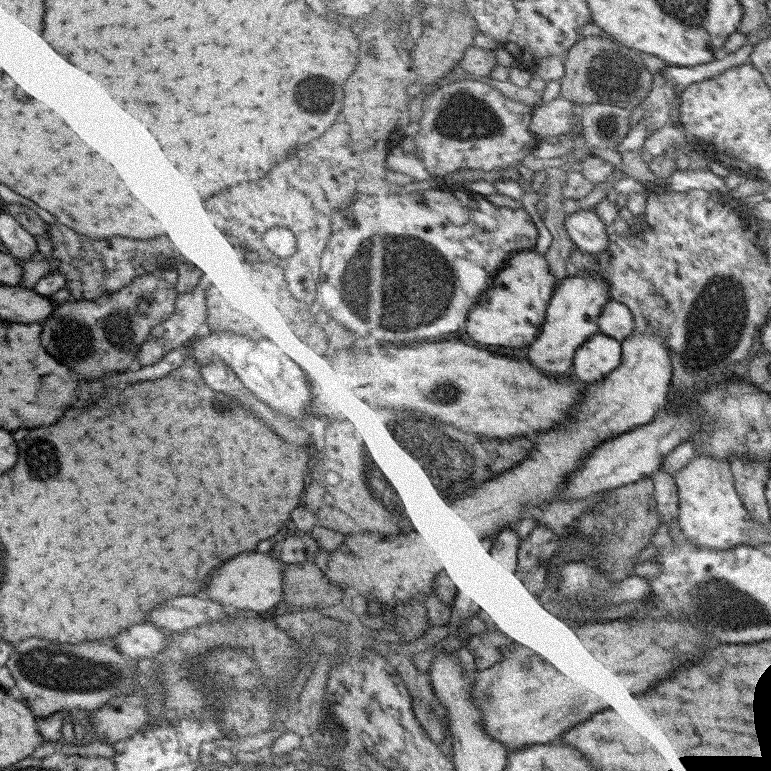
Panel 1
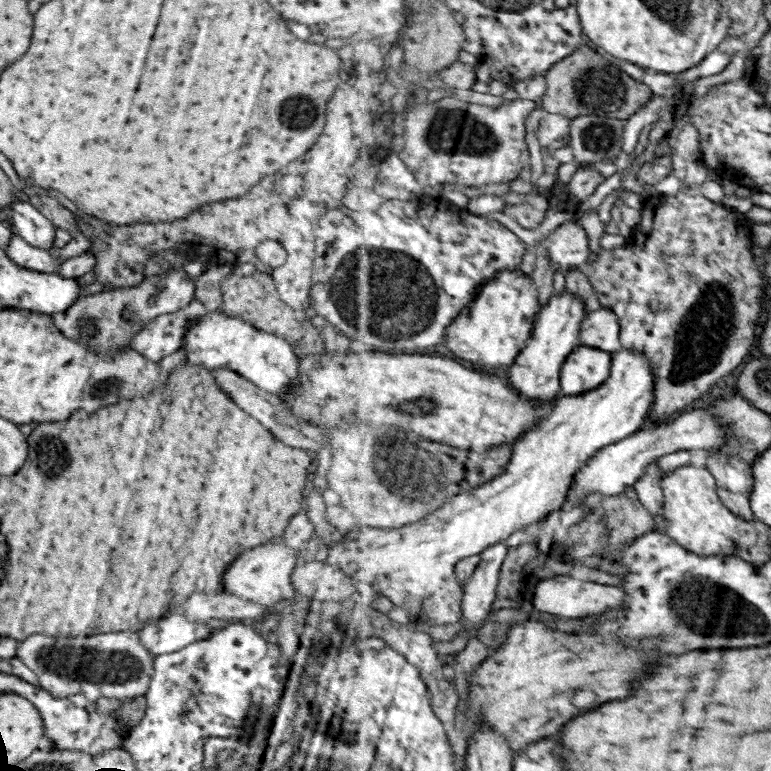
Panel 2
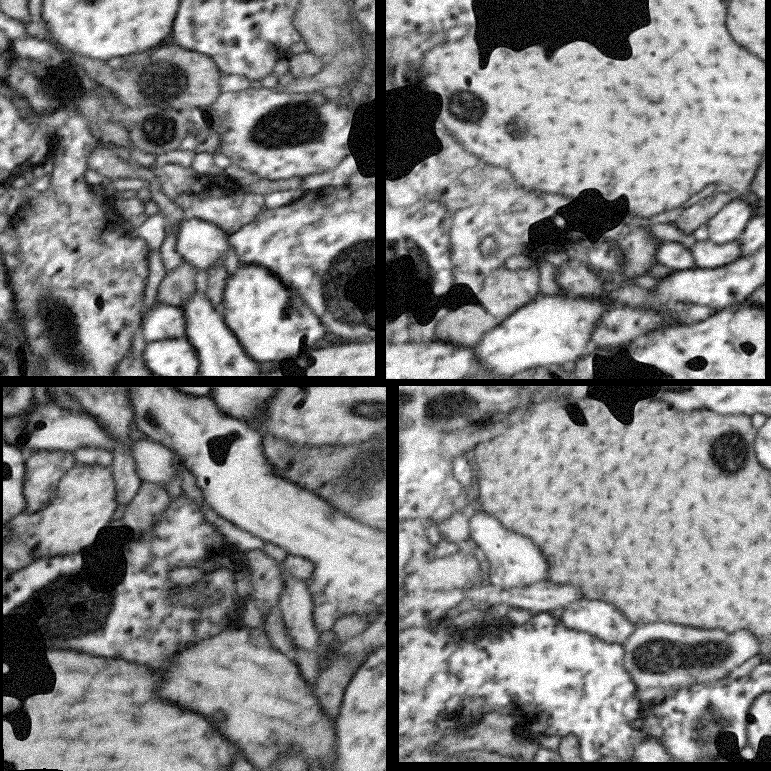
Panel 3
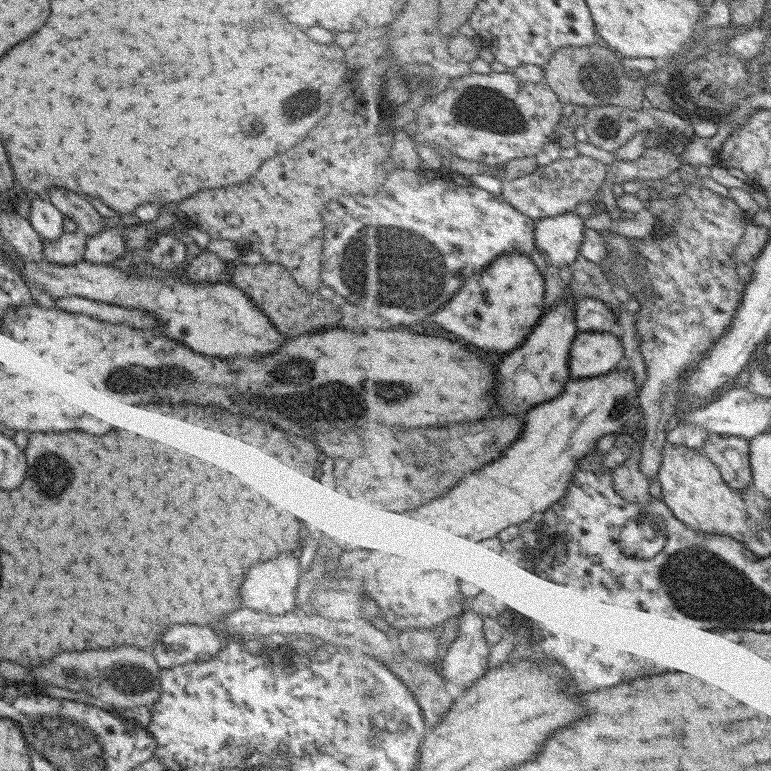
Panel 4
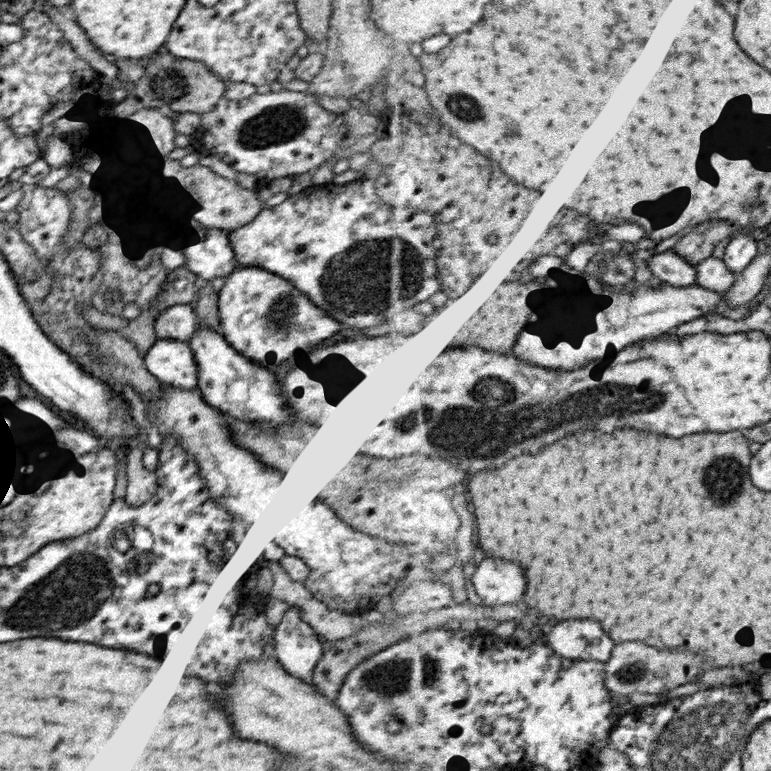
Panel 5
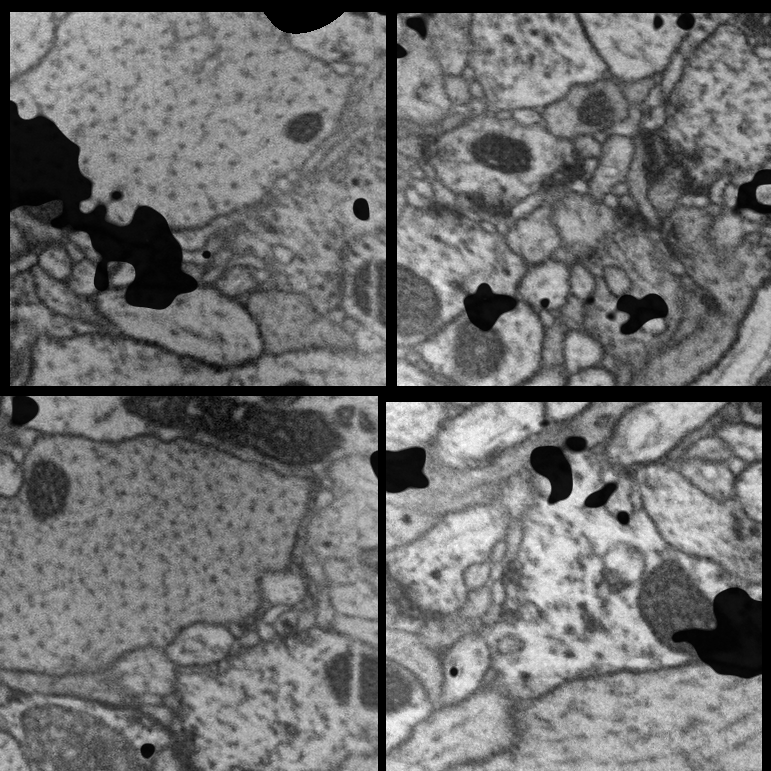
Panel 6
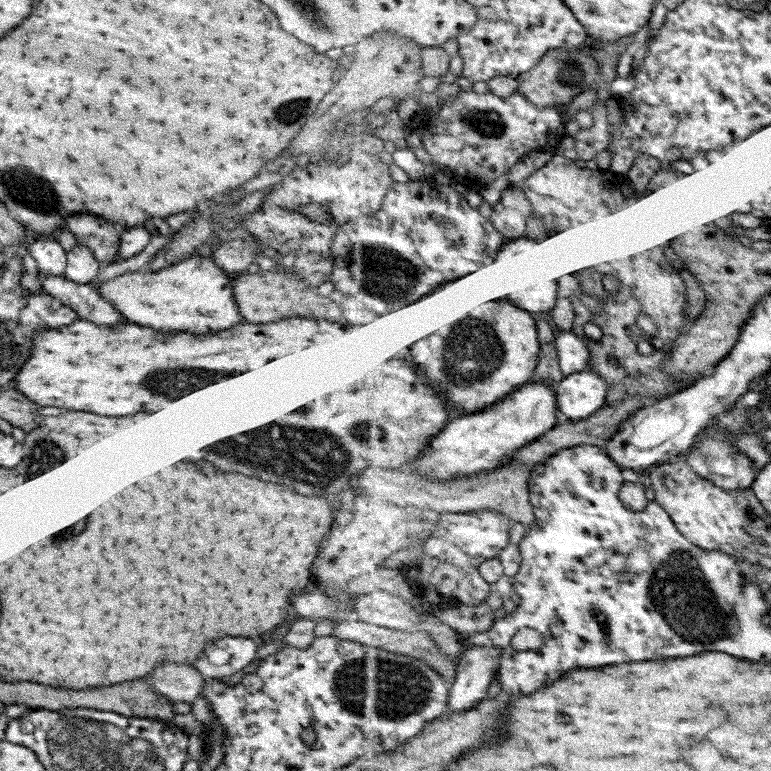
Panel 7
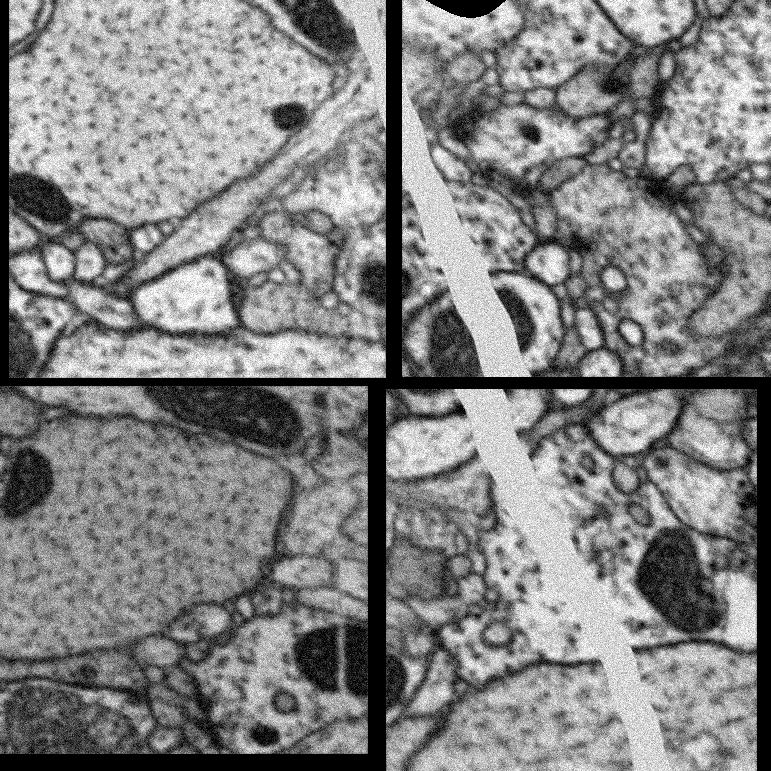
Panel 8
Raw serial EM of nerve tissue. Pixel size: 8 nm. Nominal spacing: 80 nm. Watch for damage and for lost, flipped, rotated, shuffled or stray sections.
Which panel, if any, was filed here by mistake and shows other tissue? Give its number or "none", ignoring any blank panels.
none

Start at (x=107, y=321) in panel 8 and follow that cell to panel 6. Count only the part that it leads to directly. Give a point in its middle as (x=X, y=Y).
(x=58, y=296)

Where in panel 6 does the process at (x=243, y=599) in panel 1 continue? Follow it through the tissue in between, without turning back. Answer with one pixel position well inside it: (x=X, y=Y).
(x=287, y=588)

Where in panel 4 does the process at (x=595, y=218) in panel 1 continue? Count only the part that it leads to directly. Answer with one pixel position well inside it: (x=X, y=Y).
(x=561, y=239)

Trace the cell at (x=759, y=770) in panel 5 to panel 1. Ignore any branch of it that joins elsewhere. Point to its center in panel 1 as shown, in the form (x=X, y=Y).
(x=2, y=731)

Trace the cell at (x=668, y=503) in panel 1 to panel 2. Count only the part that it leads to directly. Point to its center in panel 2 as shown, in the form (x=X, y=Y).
(x=651, y=490)

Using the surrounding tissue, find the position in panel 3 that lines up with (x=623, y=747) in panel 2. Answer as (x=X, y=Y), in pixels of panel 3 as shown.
(x=150, y=748)

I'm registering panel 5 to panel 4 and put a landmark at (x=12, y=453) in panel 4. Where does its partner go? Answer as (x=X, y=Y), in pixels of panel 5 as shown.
(x=764, y=453)

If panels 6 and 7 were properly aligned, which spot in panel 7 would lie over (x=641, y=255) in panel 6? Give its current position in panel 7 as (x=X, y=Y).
(x=639, y=260)

